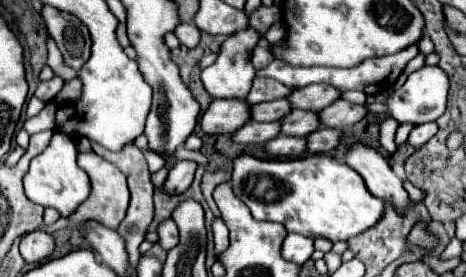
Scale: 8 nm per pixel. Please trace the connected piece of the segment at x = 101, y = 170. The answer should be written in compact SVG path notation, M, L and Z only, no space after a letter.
M79 152L77 154L77 164L91 178L91 194L89 194L89 198L73 214L69 214L73 230L77 230L77 232L83 234L83 226L87 222L99 222L99 224L115 230L121 224L121 220L125 218L127 206L129 206L129 188L127 188L125 174L119 168L115 168L115 164L103 160L95 152Z

